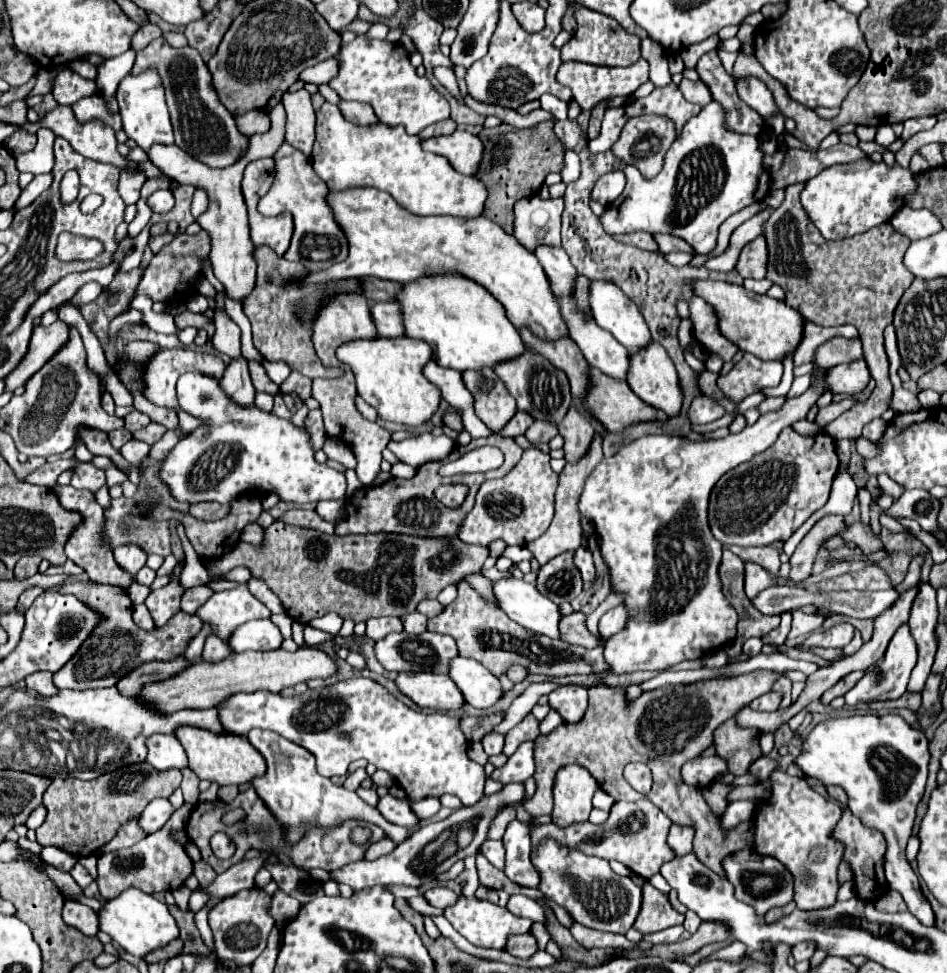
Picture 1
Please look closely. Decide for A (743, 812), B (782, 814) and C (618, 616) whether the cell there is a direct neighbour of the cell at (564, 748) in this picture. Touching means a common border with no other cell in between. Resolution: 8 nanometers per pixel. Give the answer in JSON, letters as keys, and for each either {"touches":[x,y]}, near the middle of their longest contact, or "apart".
{"A":{"touches":[734,825]},"B":{"touches":[753,833]},"C":"apart"}

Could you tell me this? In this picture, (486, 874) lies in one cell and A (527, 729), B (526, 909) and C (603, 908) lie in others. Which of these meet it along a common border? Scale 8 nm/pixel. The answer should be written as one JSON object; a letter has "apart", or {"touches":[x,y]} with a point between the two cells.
{"A":"apart","B":{"touches":[525,895]},"C":{"touches":[541,893]}}

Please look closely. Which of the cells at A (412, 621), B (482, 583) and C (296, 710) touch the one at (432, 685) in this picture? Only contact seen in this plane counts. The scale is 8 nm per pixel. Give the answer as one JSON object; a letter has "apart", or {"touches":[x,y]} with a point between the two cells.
{"A":"apart","B":"apart","C":{"touches":[433,710]}}

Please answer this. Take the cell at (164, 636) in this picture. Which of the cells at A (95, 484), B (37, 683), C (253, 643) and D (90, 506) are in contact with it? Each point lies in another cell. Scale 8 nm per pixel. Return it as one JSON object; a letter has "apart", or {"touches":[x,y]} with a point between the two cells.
{"A":"apart","B":{"touches":[53,682]},"C":"apart","D":{"touches":[107,583]}}

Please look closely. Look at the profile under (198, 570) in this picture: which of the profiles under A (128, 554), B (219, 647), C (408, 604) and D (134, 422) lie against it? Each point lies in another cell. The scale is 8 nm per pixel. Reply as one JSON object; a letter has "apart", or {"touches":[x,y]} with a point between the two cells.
{"A":"apart","B":"apart","C":{"touches":[208,573]},"D":"apart"}

